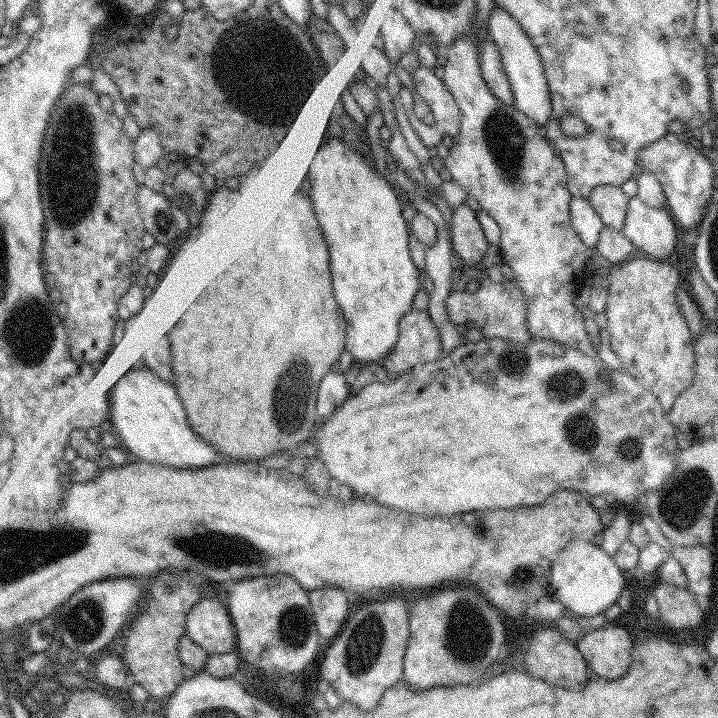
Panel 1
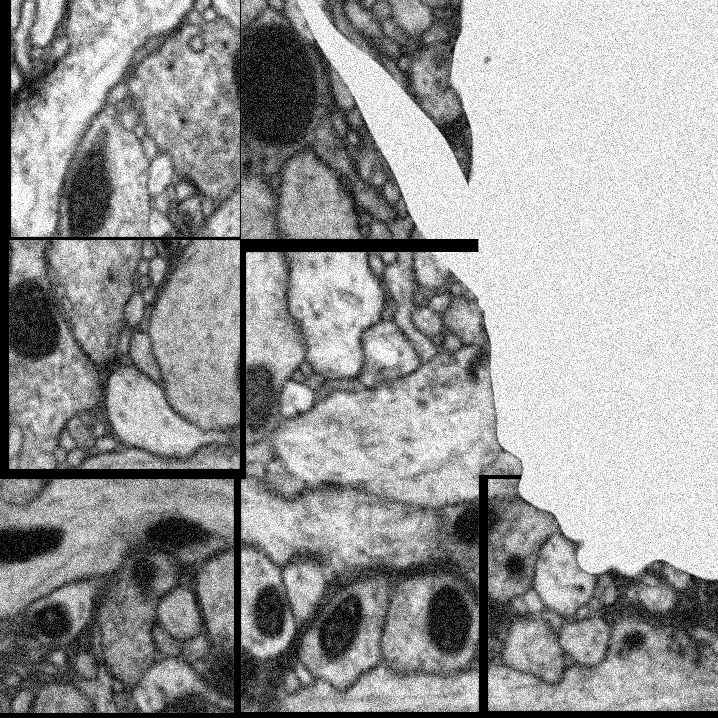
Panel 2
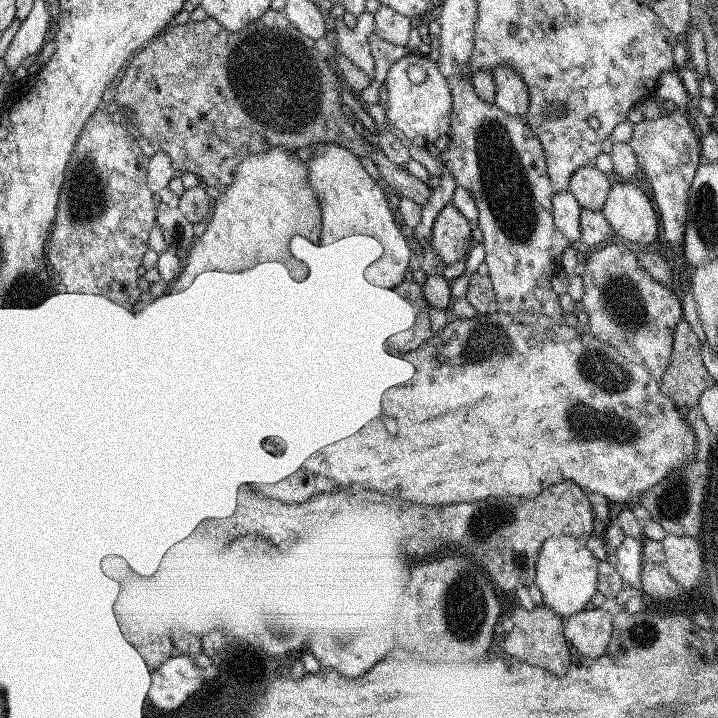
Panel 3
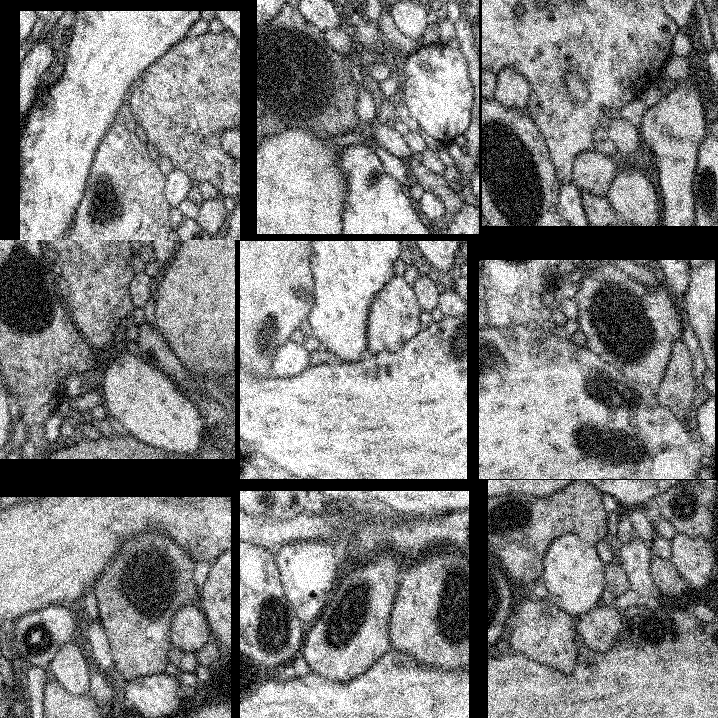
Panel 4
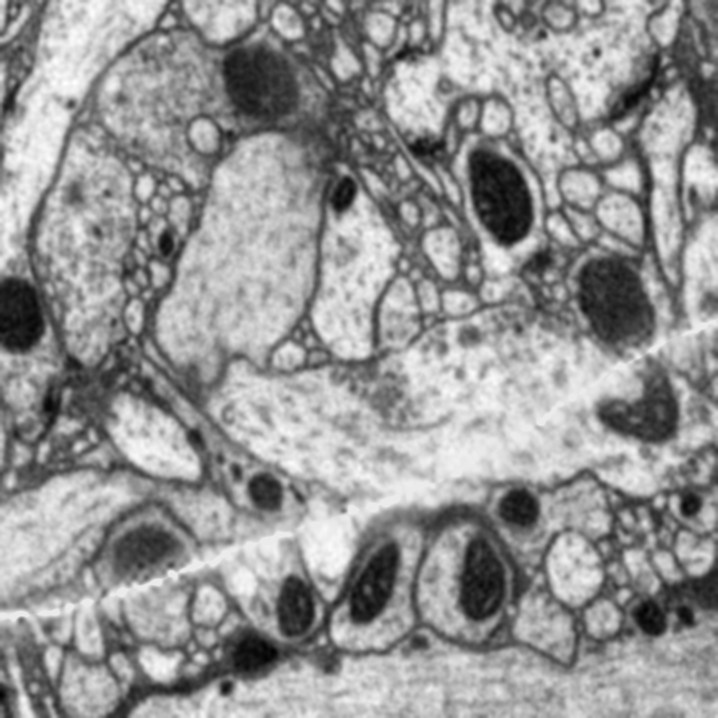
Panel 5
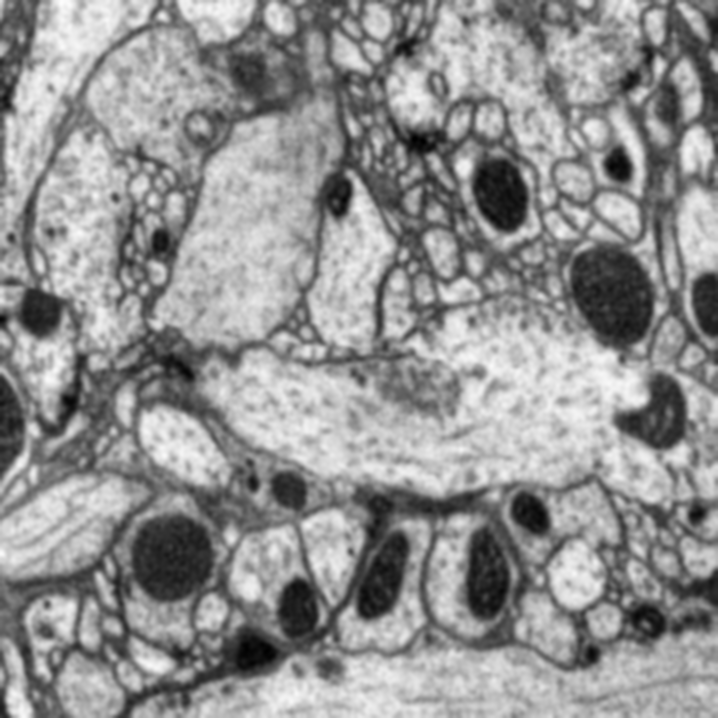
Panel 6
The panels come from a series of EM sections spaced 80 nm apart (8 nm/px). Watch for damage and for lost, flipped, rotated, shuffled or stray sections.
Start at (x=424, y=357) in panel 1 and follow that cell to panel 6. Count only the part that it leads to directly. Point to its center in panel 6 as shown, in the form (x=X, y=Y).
(x=399, y=310)

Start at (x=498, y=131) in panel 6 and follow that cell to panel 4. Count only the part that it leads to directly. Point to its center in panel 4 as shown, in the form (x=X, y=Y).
(x=512, y=90)

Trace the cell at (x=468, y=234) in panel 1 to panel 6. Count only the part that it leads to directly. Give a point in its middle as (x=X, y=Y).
(x=442, y=246)

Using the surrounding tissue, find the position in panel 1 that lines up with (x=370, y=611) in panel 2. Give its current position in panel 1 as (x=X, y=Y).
(x=394, y=619)

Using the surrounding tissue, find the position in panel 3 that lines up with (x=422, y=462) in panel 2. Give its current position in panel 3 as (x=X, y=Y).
(x=422, y=445)

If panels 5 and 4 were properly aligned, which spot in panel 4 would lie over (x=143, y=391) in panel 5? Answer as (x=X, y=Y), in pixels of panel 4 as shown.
(x=148, y=367)

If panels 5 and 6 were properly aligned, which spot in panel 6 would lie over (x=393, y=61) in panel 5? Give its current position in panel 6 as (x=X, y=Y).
(x=390, y=55)

